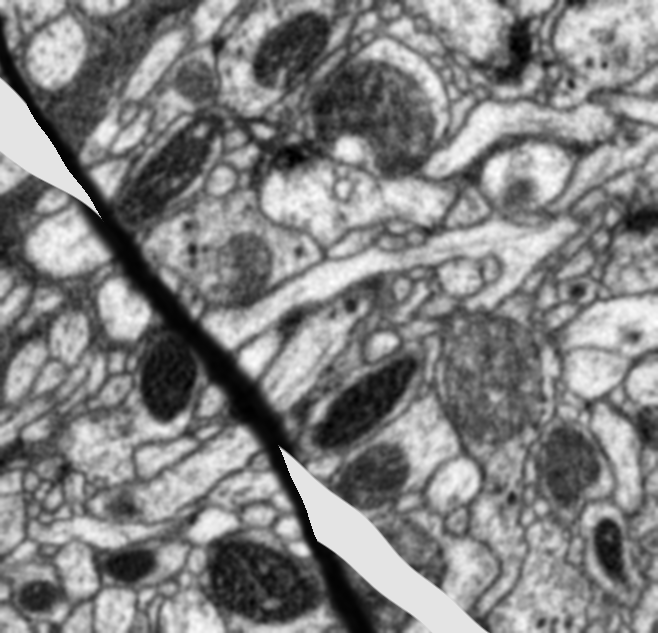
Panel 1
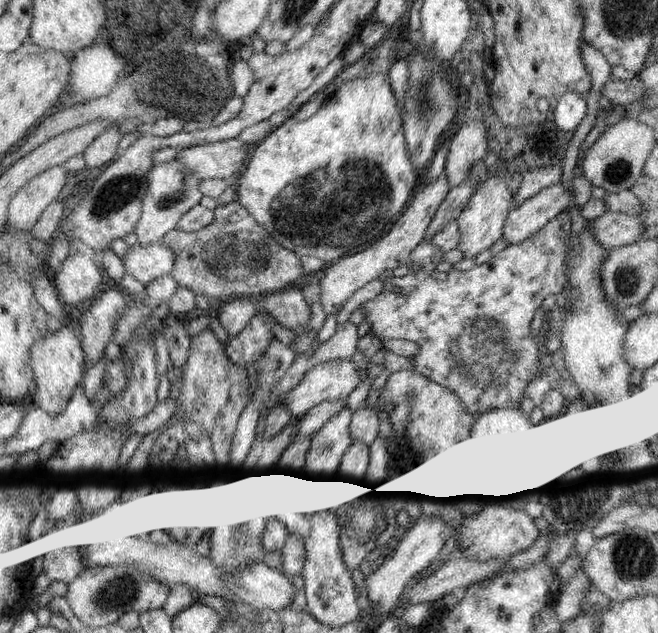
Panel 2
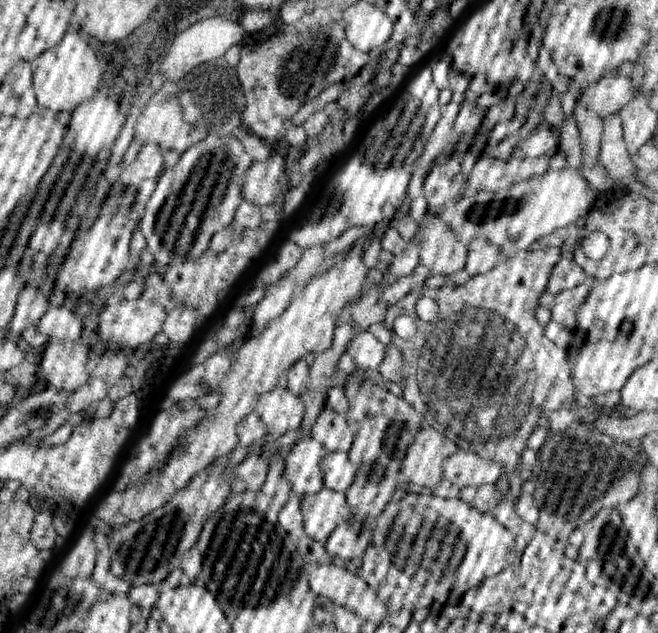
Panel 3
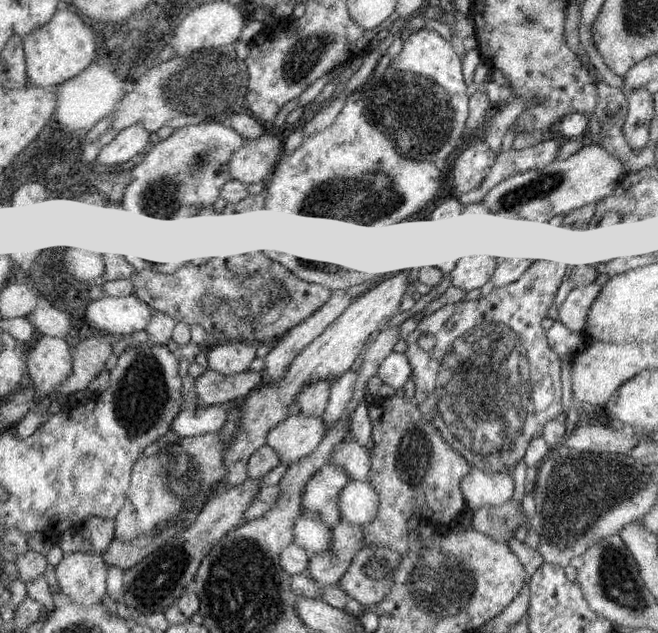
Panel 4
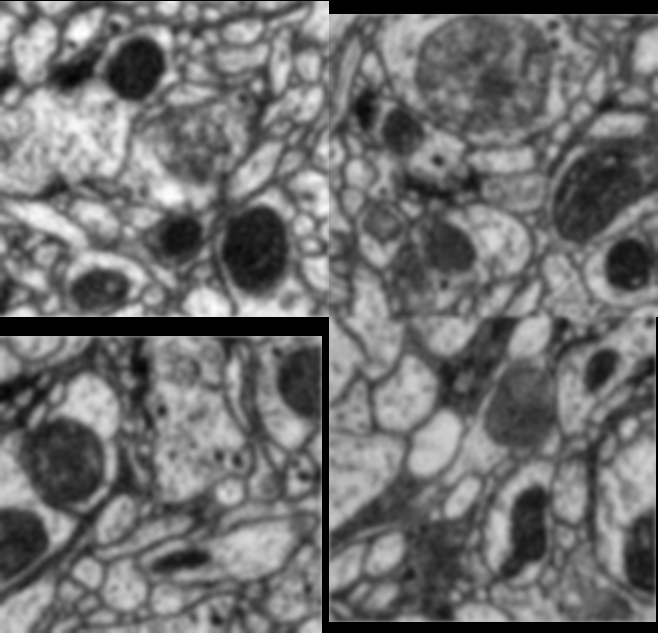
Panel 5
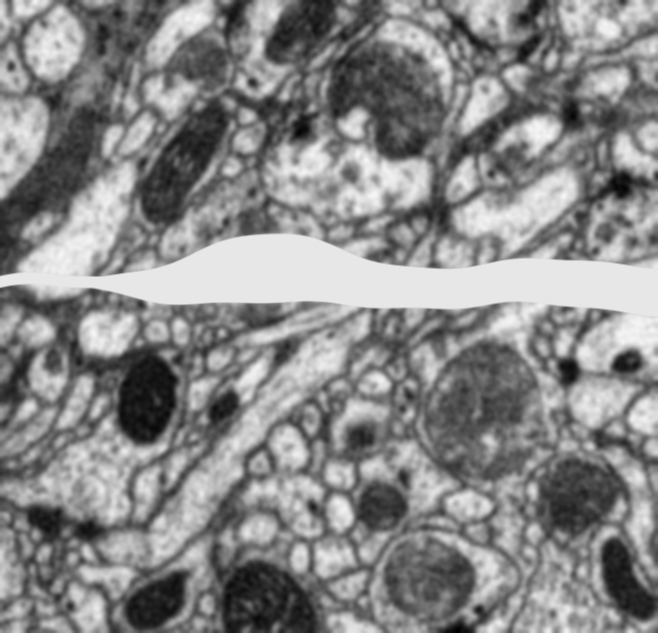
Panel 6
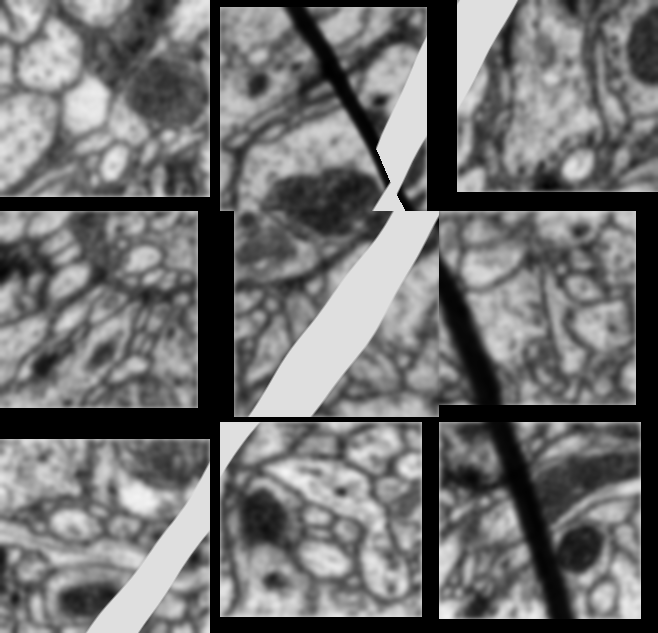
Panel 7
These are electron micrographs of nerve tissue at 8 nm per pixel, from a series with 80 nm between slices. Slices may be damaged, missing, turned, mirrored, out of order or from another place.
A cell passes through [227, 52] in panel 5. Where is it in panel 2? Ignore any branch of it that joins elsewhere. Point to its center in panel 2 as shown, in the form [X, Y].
[251, 346]

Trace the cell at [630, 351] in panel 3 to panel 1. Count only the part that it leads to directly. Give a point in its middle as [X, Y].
[593, 374]

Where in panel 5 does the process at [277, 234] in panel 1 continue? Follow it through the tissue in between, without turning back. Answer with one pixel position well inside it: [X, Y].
[590, 613]

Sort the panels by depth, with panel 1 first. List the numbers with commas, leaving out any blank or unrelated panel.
1, 6, 3, 4, 5, 7, 2

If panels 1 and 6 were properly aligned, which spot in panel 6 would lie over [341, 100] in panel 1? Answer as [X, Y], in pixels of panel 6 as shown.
[351, 79]

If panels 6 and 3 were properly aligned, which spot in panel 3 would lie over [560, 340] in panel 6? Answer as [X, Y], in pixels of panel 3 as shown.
[550, 308]

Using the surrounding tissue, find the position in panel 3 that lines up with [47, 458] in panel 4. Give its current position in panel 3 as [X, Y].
[70, 461]

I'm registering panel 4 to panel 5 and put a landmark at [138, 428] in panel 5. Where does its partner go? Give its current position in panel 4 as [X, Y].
[484, 76]

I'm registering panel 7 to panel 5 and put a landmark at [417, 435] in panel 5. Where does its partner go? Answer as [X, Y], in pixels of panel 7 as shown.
[64, 94]

